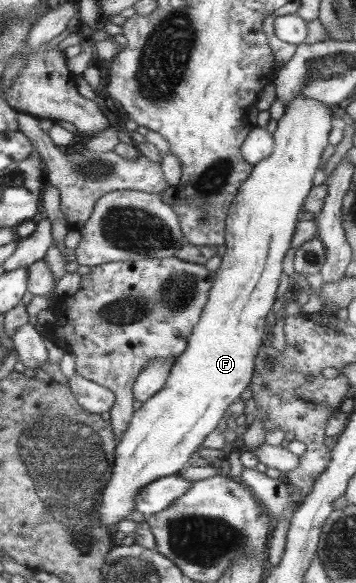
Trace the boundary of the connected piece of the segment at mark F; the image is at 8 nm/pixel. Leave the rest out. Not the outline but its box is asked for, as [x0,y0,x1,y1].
[100,96,331,530]

